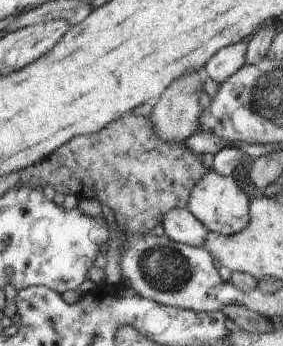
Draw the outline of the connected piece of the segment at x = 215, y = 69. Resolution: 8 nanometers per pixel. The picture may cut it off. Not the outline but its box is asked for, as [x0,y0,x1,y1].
[204,41,246,84]

